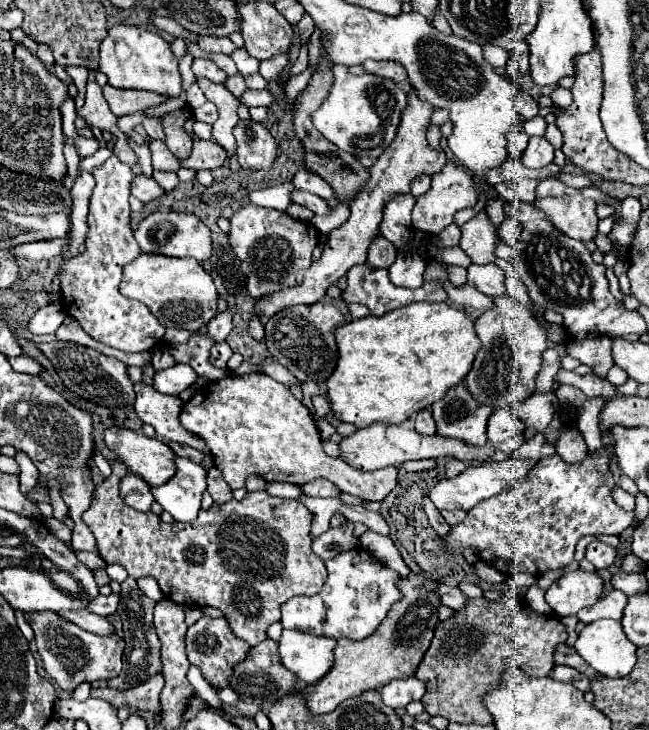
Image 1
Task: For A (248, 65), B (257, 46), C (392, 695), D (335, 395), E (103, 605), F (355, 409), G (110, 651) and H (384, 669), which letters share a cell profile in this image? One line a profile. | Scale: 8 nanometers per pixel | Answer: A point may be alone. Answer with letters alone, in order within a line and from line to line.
A
B
C
D F
E
G
H

